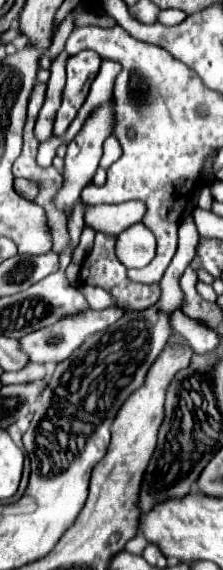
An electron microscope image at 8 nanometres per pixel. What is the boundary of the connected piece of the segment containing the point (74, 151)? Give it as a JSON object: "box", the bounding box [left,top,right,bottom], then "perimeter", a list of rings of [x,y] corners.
{"box":[53,102,113,212],"perimeter":[[[113,102],[107,108],[99,108],[99,112],[95,112],[95,116],[91,116],[91,120],[87,120],[87,124],[81,128],[81,132],[75,136],[75,144],[67,146],[67,154],[63,158],[65,166],[63,166],[63,182],[53,198],[55,206],[59,212],[67,212],[69,208],[75,206],[75,202],[81,196],[81,190],[91,184],[97,168],[99,168],[99,158],[101,158],[101,146],[105,142],[107,136],[111,136],[113,132]]]}

